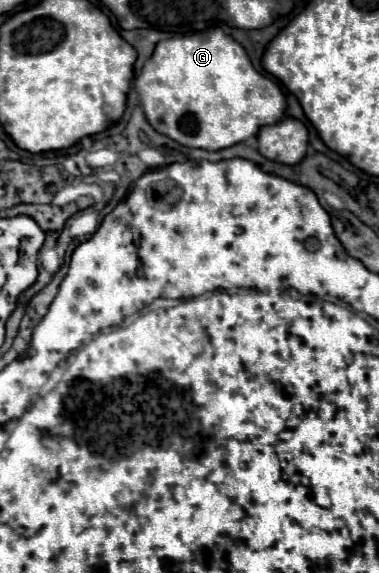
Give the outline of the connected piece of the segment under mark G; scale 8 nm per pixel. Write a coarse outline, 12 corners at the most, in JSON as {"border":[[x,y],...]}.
{"border":[[220,27],[160,41],[134,89],[158,133],[226,149],[286,111]]}

